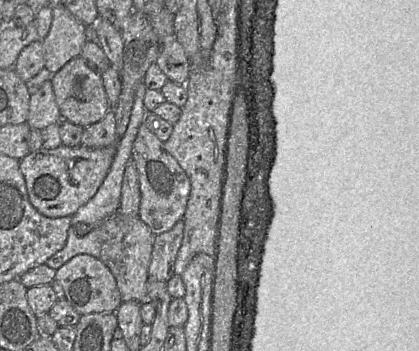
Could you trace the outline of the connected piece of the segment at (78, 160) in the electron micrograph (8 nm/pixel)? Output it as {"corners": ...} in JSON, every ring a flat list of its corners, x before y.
{"corners":[[61,144,53,149,40,148,20,160,28,198,32,206,50,218,73,216,98,190,106,177,116,145,88,148,81,144,70,147]]}

